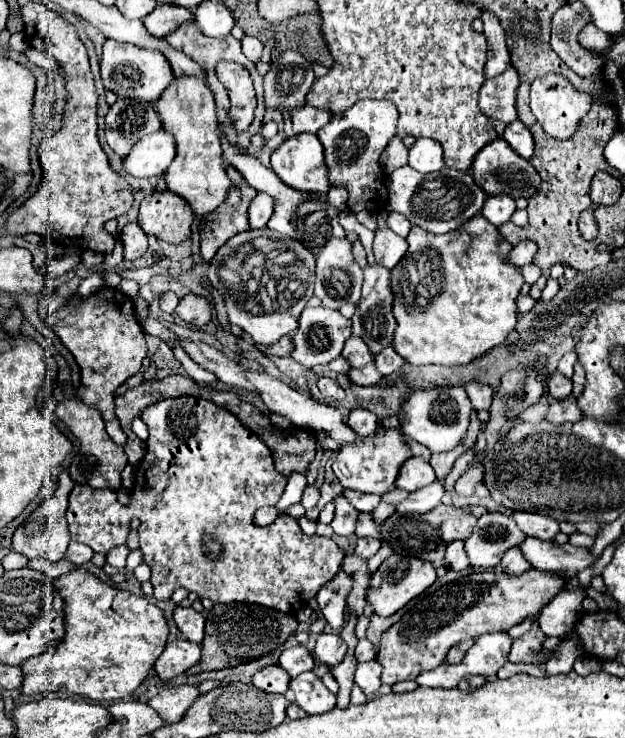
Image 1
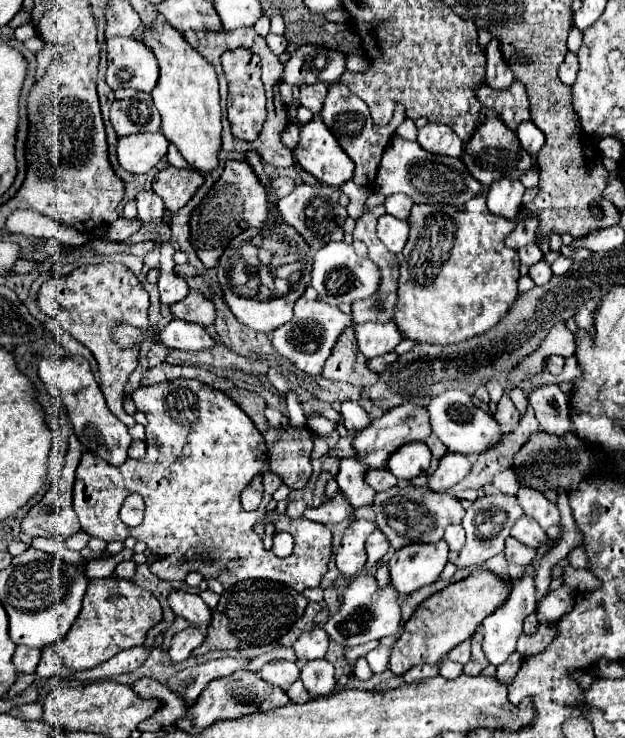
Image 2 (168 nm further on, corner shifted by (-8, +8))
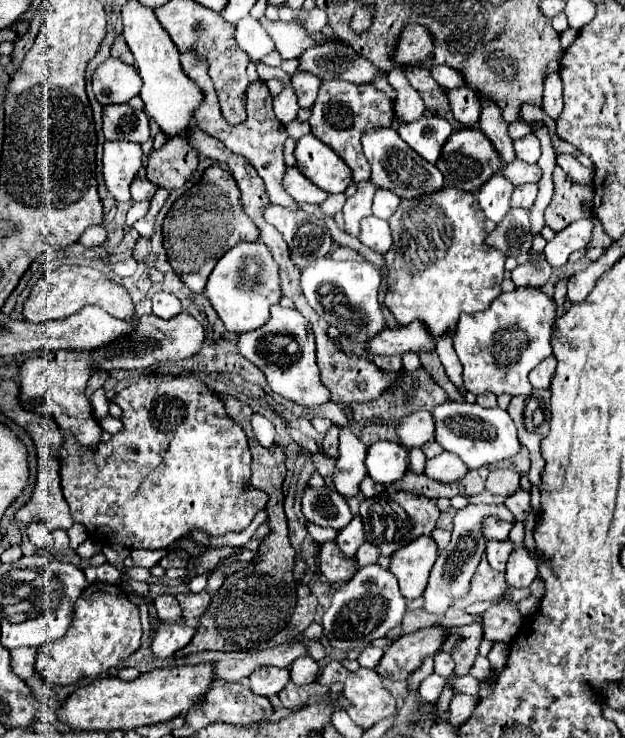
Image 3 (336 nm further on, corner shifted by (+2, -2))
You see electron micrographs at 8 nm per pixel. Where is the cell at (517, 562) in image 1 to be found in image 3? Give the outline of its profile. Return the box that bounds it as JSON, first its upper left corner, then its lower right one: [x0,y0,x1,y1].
[486,540,514,572]

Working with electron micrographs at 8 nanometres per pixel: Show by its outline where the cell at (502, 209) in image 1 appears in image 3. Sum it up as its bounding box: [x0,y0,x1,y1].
[478,174,512,222]

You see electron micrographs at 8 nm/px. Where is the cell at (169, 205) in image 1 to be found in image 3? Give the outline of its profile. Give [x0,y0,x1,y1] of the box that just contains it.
[146,136,198,188]

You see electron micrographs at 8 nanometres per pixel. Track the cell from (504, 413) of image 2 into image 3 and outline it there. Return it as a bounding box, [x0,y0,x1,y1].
[553,280,568,316]

